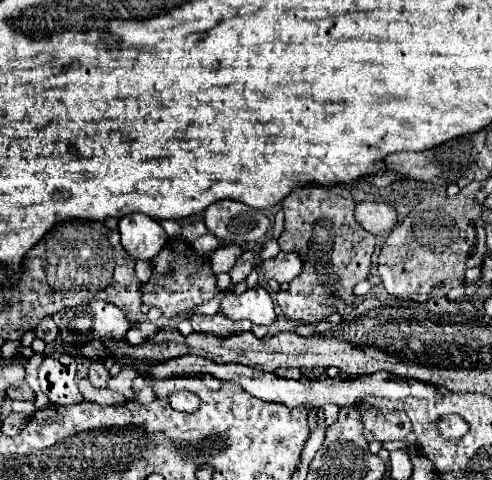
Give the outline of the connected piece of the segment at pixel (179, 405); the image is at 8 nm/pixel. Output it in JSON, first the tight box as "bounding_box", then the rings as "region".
{"bounding_box":[169,390,200,413],"region":[[[186,390],[171,394],[169,402],[173,409],[186,413],[194,412],[200,406],[200,398],[192,392],[186,392]]]}

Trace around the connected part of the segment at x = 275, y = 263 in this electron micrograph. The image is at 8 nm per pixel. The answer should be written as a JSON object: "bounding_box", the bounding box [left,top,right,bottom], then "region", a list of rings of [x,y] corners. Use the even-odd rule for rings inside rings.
{"bounding_box":[260,252,302,282],"region":[[[280,252],[274,260],[266,260],[260,264],[260,272],[266,280],[276,282],[290,282],[302,270],[302,258],[296,252]]]}

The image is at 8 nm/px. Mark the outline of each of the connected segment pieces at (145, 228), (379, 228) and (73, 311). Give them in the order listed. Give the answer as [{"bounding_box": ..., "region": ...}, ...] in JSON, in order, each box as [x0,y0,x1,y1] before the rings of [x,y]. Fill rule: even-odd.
[{"bounding_box":[118,214,168,262],"region":[[[128,214],[120,218],[118,230],[122,236],[122,246],[128,250],[128,254],[148,262],[168,242],[168,236],[162,226],[146,214]]]},{"bounding_box":[354,202,396,234],"region":[[[358,202],[354,208],[354,216],[358,224],[372,234],[390,232],[396,226],[396,212],[388,204]]]},{"bounding_box":[52,300,130,342],"region":[[[92,300],[82,306],[62,310],[52,316],[64,342],[88,342],[94,338],[124,338],[130,320],[126,314],[104,300]]]}]

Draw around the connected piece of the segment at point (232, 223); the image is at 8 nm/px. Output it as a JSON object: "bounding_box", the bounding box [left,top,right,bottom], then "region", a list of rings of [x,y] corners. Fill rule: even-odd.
{"bounding_box":[204,200,272,244],"region":[[[220,200],[208,206],[204,210],[204,224],[218,240],[228,244],[256,242],[272,226],[264,212],[236,200]]]}

